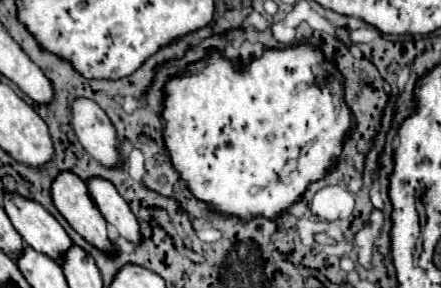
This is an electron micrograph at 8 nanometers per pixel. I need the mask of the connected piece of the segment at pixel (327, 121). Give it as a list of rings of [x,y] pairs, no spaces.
[[[297,45],[297,47],[287,47],[287,49],[265,49],[259,59],[253,59],[247,65],[233,65],[229,63],[223,55],[213,53],[207,61],[195,63],[189,67],[189,71],[179,77],[171,79],[165,85],[167,99],[165,99],[165,111],[163,111],[163,121],[165,121],[165,145],[171,155],[173,167],[181,173],[181,179],[187,181],[187,187],[193,191],[193,195],[201,201],[211,203],[217,211],[225,215],[237,215],[241,219],[251,219],[257,215],[263,215],[267,219],[275,219],[283,209],[293,205],[307,185],[311,181],[317,181],[325,175],[325,171],[333,165],[335,157],[341,153],[341,143],[345,139],[345,133],[353,127],[351,113],[347,105],[343,103],[343,77],[337,71],[333,63],[327,63],[323,59],[323,53],[311,45]]]

